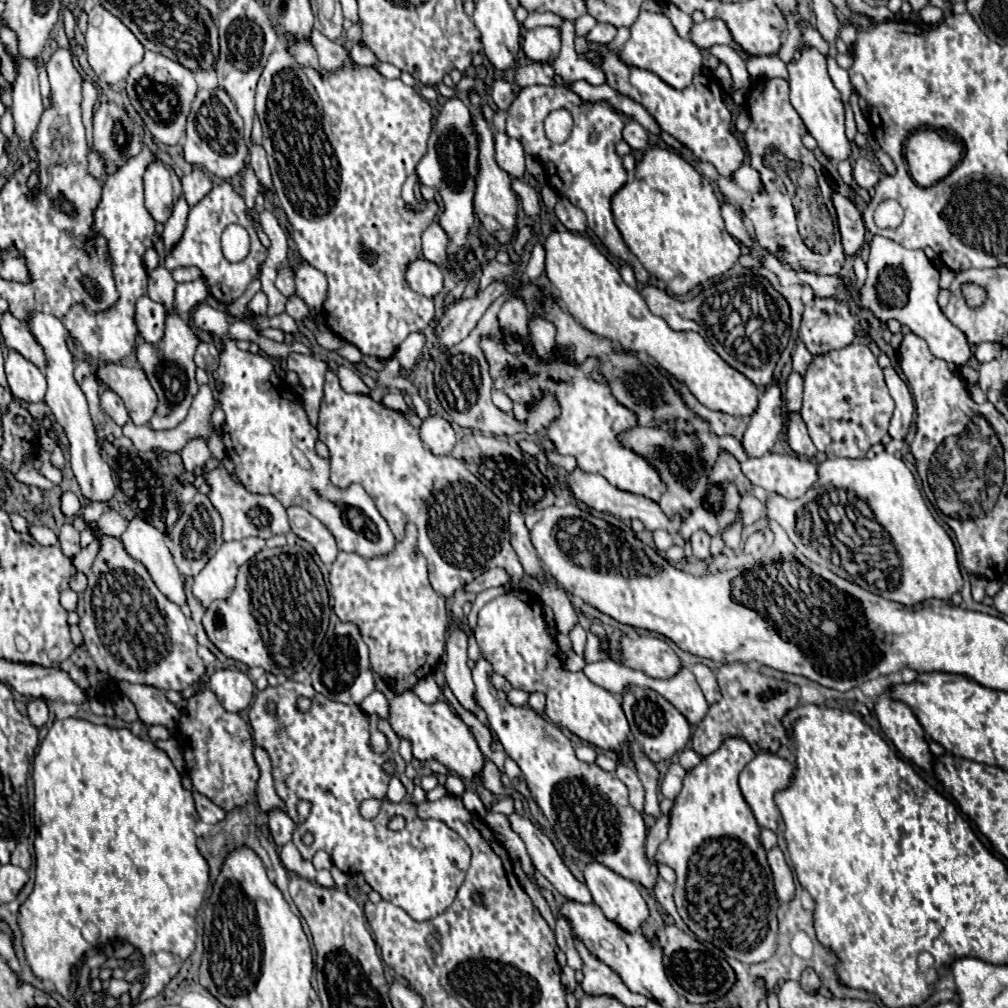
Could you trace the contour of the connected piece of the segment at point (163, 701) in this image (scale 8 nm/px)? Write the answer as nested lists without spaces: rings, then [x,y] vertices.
[[[120,683],[122,693],[134,703],[140,721],[146,725],[166,725],[170,731],[176,729],[180,711],[174,703],[168,701],[166,693],[152,687],[152,685],[132,685]]]

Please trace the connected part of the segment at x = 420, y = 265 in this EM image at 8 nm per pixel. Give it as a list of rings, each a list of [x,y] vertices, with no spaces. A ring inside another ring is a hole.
[[[418,257],[418,259],[410,261],[406,265],[404,277],[406,277],[410,289],[414,289],[416,293],[420,293],[424,297],[434,297],[442,291],[440,269],[424,257]]]

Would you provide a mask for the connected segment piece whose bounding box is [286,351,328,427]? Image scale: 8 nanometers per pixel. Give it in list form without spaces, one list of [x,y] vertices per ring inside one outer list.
[[[292,351],[286,359],[286,365],[290,371],[294,371],[300,381],[302,381],[302,405],[314,427],[318,423],[318,415],[322,397],[324,397],[324,371],[328,369],[328,365],[314,357],[314,355],[302,355]]]

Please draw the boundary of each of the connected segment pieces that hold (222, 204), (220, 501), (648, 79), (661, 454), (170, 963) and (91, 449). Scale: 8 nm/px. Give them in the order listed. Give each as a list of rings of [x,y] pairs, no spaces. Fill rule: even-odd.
[[[220,183],[196,207],[190,209],[188,223],[186,223],[186,231],[184,231],[180,243],[166,255],[164,267],[166,269],[188,267],[188,265],[198,267],[204,273],[204,279],[208,283],[208,289],[210,289],[212,297],[216,301],[228,305],[228,303],[236,301],[238,297],[242,297],[246,293],[248,285],[258,277],[258,269],[266,261],[266,257],[268,257],[266,247],[260,243],[260,239],[258,239],[252,223],[246,219],[244,199],[238,193],[234,193],[234,189],[232,189],[230,183]],[[232,223],[242,225],[248,231],[250,239],[252,239],[252,249],[250,249],[248,257],[242,259],[242,261],[238,261],[238,263],[230,263],[222,255],[222,249],[220,249],[220,235]]]
[[[223,466],[212,471],[200,467],[200,476],[203,476],[210,487],[208,499],[214,505],[214,509],[220,513],[224,521],[222,539],[224,541],[240,541],[244,537],[260,537],[270,539],[274,535],[286,535],[290,531],[288,517],[282,507],[282,503],[274,495],[254,495],[246,491],[244,485],[240,485]]]
[[[604,51],[604,65],[602,65],[608,85],[618,91],[624,97],[630,97],[632,101],[646,107],[646,111],[656,119],[662,131],[670,133],[674,139],[678,139],[686,149],[694,153],[698,161],[712,163],[720,177],[732,179],[734,171],[742,167],[746,161],[746,149],[742,139],[734,133],[732,127],[732,113],[728,105],[722,99],[722,87],[716,83],[714,77],[708,75],[696,75],[692,85],[688,85],[684,91],[678,91],[664,83],[660,77],[656,77],[650,71],[636,71],[634,67],[624,67],[620,59],[616,59],[616,53]]]
[[[636,427],[628,431],[628,435],[620,435],[620,441],[632,447],[638,455],[644,455],[644,459],[648,459],[648,463],[652,463],[660,471],[660,475],[664,475],[664,483],[668,483],[668,491],[664,493],[664,499],[660,499],[660,507],[668,517],[702,507],[702,497],[708,487],[706,483],[708,467],[712,467],[720,449],[726,449],[732,455],[736,449],[734,457],[738,461],[748,459],[738,437],[716,437],[708,431],[698,431],[696,435],[688,435],[688,439],[668,439],[668,435],[664,435],[664,431],[660,429]]]
[[[68,717],[62,721],[54,721],[46,739],[42,741],[42,745],[34,757],[34,763],[32,763],[32,781],[34,781],[34,793],[36,793],[34,819],[36,819],[36,829],[38,829],[38,835],[34,839],[36,881],[34,881],[32,893],[18,909],[18,927],[22,931],[22,947],[24,947],[26,963],[30,965],[32,973],[40,981],[50,981],[64,999],[76,1004],[70,988],[72,969],[76,967],[76,963],[84,957],[86,951],[101,947],[115,939],[122,939],[122,941],[132,943],[136,949],[140,949],[140,953],[144,957],[146,979],[144,979],[144,989],[139,996],[140,1001],[156,997],[158,993],[164,991],[164,987],[170,983],[170,979],[180,971],[182,963],[194,953],[196,915],[202,905],[204,891],[208,885],[208,863],[200,855],[200,851],[196,847],[196,835],[192,831],[194,823],[198,821],[198,813],[194,809],[194,799],[192,799],[190,791],[184,791],[184,787],[180,783],[180,773],[176,771],[176,767],[172,765],[168,755],[164,755],[164,751],[154,747],[154,743],[132,735],[128,729],[112,729],[106,725],[94,725],[94,723],[88,723],[82,719]]]
[[[28,311],[26,325],[46,355],[46,369],[44,369],[46,379],[48,379],[46,405],[52,409],[52,413],[56,415],[56,421],[62,425],[62,429],[68,435],[70,455],[72,455],[72,471],[76,475],[80,491],[90,501],[110,501],[114,495],[114,483],[112,483],[110,467],[100,457],[98,447],[96,447],[96,431],[94,431],[92,417],[88,413],[86,397],[72,375],[74,363],[72,363],[72,353],[68,349],[68,337],[70,335],[64,329],[64,325],[60,323],[60,319],[56,319],[54,315],[46,315],[46,313]]]

